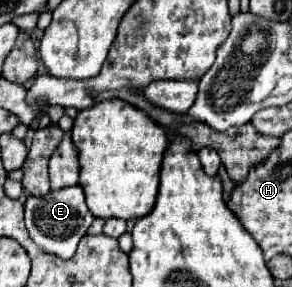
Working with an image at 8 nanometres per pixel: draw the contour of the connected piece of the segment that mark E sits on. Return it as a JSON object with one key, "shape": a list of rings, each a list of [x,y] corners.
{"shape":[[[79,185],[67,187],[63,191],[49,191],[45,197],[29,197],[25,203],[25,225],[31,239],[45,253],[61,259],[71,259],[79,239],[85,235],[91,221],[93,215],[85,205],[85,197]]]}

